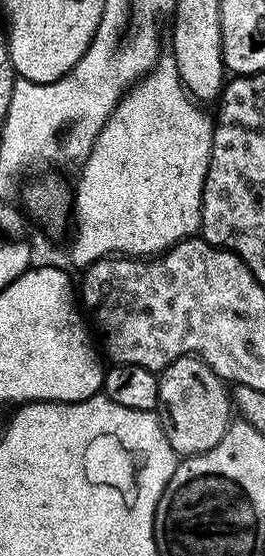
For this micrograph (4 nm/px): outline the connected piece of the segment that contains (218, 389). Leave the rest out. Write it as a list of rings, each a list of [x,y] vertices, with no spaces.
[[[193,356],[178,358],[165,366],[158,374],[158,383],[160,384],[158,404],[164,415],[164,429],[168,444],[176,454],[178,456],[203,454],[216,448],[216,444],[220,444],[224,432],[232,421],[232,394],[227,383],[218,378],[216,372],[208,368],[208,364]]]

